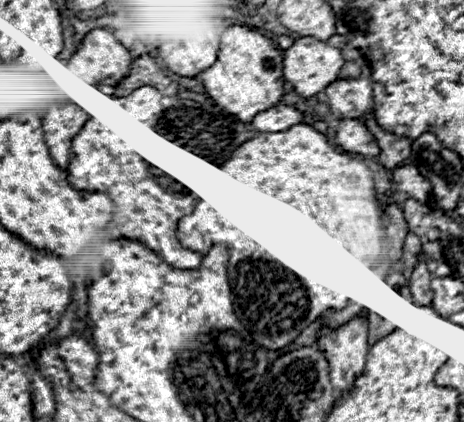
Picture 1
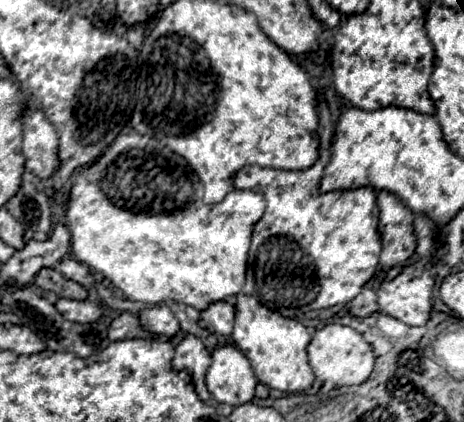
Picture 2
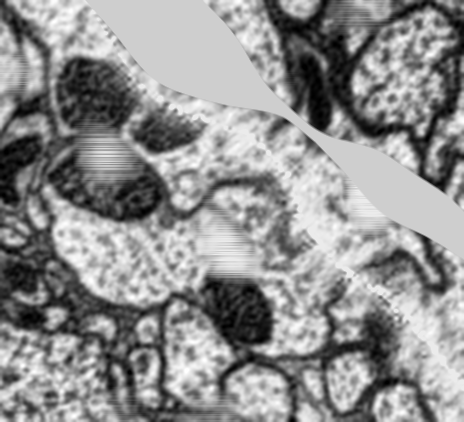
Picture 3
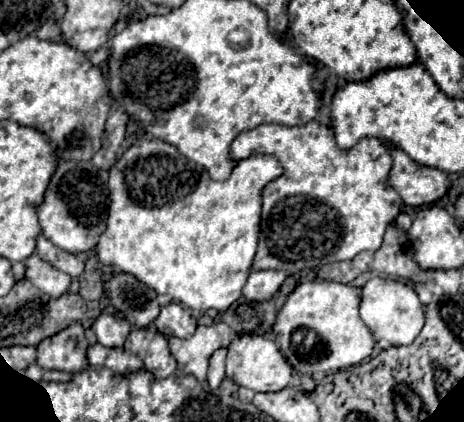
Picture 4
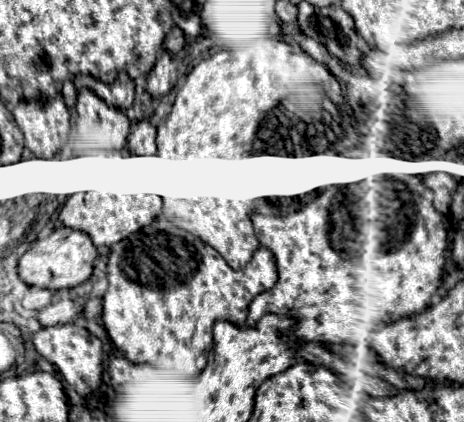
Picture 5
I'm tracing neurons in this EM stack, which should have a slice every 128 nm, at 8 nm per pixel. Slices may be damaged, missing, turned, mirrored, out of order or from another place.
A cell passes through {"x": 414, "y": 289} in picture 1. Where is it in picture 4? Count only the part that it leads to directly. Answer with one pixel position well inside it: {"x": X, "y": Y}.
{"x": 50, "y": 281}

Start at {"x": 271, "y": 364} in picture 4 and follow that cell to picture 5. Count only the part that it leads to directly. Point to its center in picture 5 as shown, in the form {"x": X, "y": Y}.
{"x": 95, "y": 123}

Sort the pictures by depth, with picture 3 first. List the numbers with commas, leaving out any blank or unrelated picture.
3, 5, 2, 1, 4

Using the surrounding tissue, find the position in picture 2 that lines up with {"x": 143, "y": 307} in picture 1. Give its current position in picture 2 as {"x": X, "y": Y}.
{"x": 278, "y": 121}

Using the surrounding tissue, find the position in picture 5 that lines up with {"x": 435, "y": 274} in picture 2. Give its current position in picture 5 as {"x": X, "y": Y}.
{"x": 72, "y": 392}

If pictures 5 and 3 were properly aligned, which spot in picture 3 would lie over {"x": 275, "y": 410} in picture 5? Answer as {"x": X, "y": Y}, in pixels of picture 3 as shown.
{"x": 399, "y": 108}

